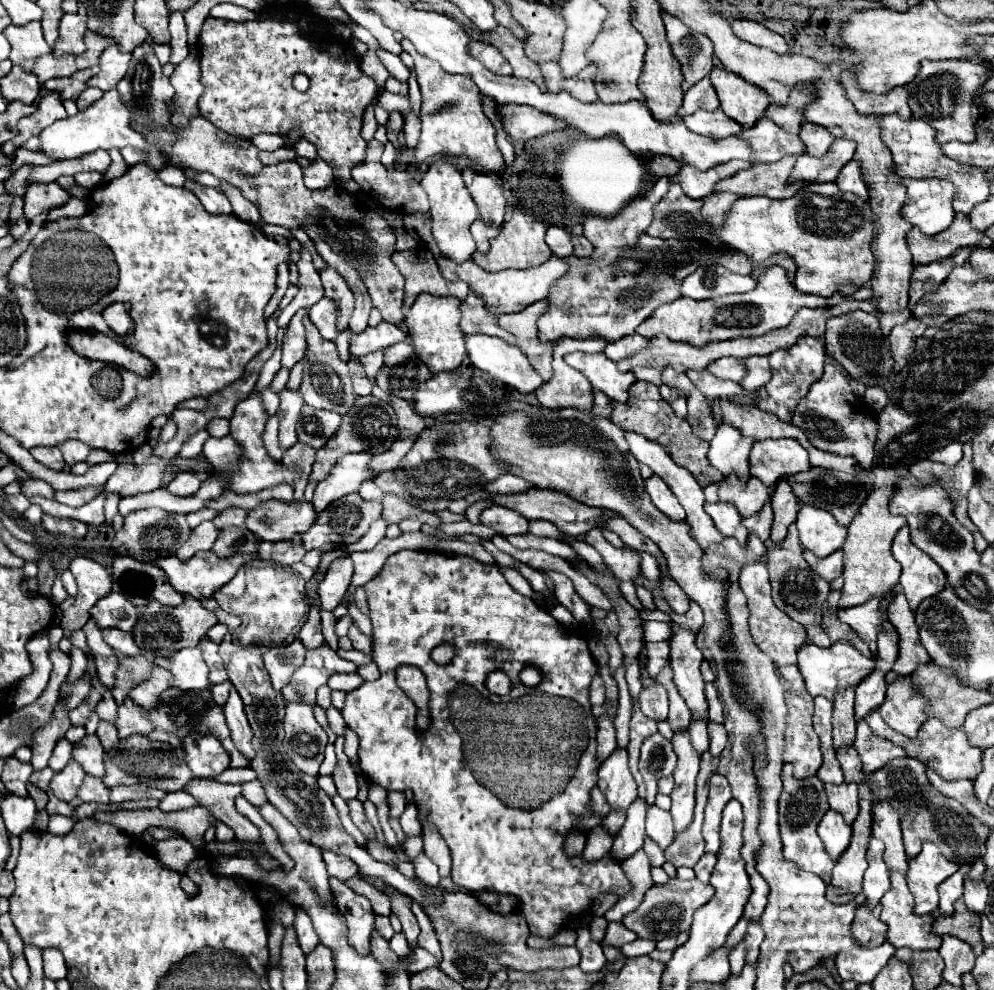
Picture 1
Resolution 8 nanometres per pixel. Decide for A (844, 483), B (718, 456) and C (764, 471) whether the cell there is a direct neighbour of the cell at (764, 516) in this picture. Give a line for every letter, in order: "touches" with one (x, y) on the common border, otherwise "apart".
A: apart
B: apart
C: apart

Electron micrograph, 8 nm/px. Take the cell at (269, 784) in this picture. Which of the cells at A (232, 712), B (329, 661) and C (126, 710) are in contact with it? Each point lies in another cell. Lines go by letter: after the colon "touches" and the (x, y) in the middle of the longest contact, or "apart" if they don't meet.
A: touches (247, 720)
B: touches (282, 697)
C: apart

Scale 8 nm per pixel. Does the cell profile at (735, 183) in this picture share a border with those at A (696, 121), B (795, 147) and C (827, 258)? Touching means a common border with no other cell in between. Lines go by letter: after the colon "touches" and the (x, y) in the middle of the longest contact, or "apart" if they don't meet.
A: apart
B: touches (774, 161)
C: touches (772, 197)

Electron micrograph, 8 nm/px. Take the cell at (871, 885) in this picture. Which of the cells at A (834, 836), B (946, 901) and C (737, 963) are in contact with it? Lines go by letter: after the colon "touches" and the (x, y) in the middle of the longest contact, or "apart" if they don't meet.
A: apart
B: apart
C: apart

